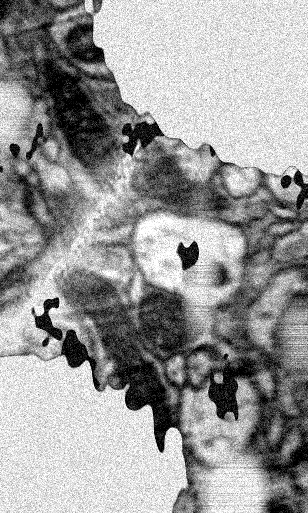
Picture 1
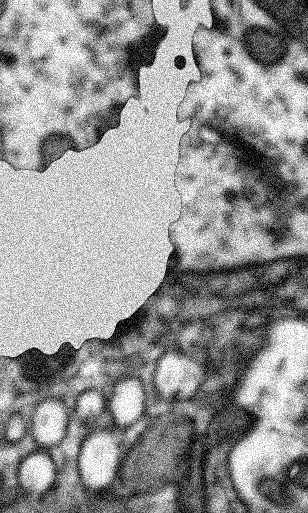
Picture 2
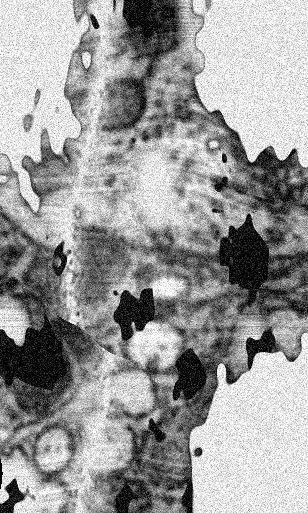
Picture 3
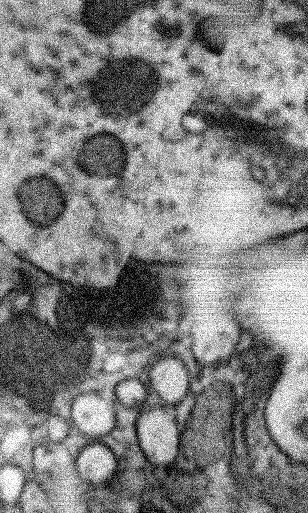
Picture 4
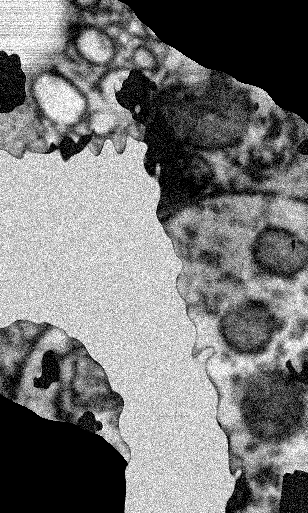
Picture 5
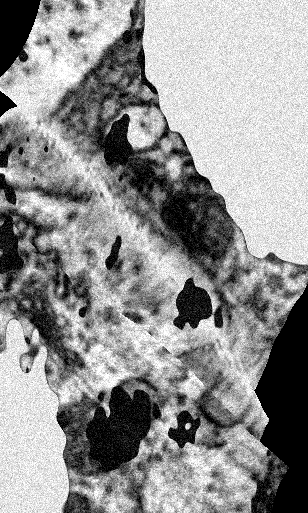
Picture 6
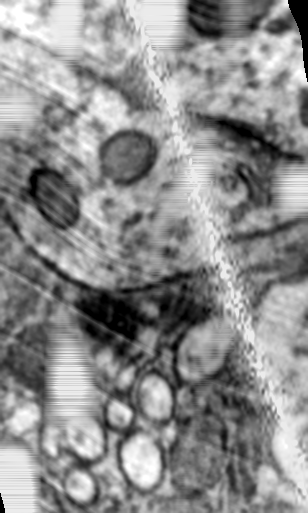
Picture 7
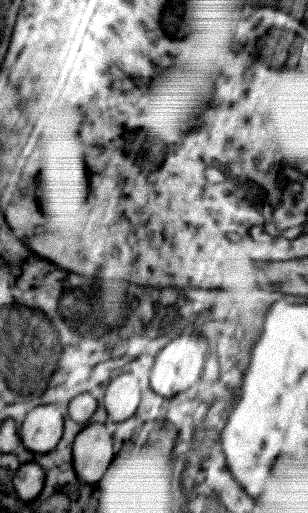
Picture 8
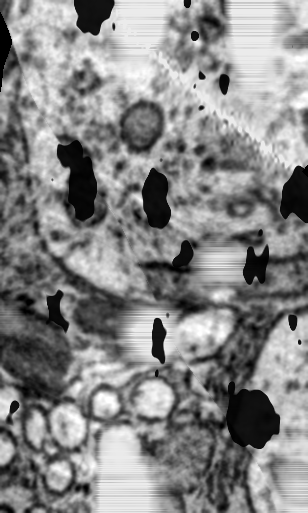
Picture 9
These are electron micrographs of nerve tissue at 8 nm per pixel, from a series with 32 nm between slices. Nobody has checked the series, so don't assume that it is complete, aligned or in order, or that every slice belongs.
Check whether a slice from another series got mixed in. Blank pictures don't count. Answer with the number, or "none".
1

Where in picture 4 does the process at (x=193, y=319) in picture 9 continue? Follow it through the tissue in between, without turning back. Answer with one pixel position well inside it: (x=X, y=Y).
(x=215, y=338)

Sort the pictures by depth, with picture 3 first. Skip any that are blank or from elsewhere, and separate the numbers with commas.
3, 2, 4, 5, 8, 6, 7, 9

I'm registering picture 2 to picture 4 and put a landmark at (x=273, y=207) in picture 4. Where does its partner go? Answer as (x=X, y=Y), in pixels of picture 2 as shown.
(x=257, y=230)

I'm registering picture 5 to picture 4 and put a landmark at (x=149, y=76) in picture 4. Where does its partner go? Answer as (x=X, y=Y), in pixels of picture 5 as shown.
(x=258, y=428)

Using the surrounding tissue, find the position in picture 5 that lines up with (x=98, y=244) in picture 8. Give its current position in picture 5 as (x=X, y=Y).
(x=211, y=225)

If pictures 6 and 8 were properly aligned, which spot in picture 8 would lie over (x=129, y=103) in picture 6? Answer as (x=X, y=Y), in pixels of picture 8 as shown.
(x=191, y=386)

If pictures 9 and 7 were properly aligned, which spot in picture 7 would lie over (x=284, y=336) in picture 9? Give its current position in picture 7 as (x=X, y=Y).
(x=274, y=305)

